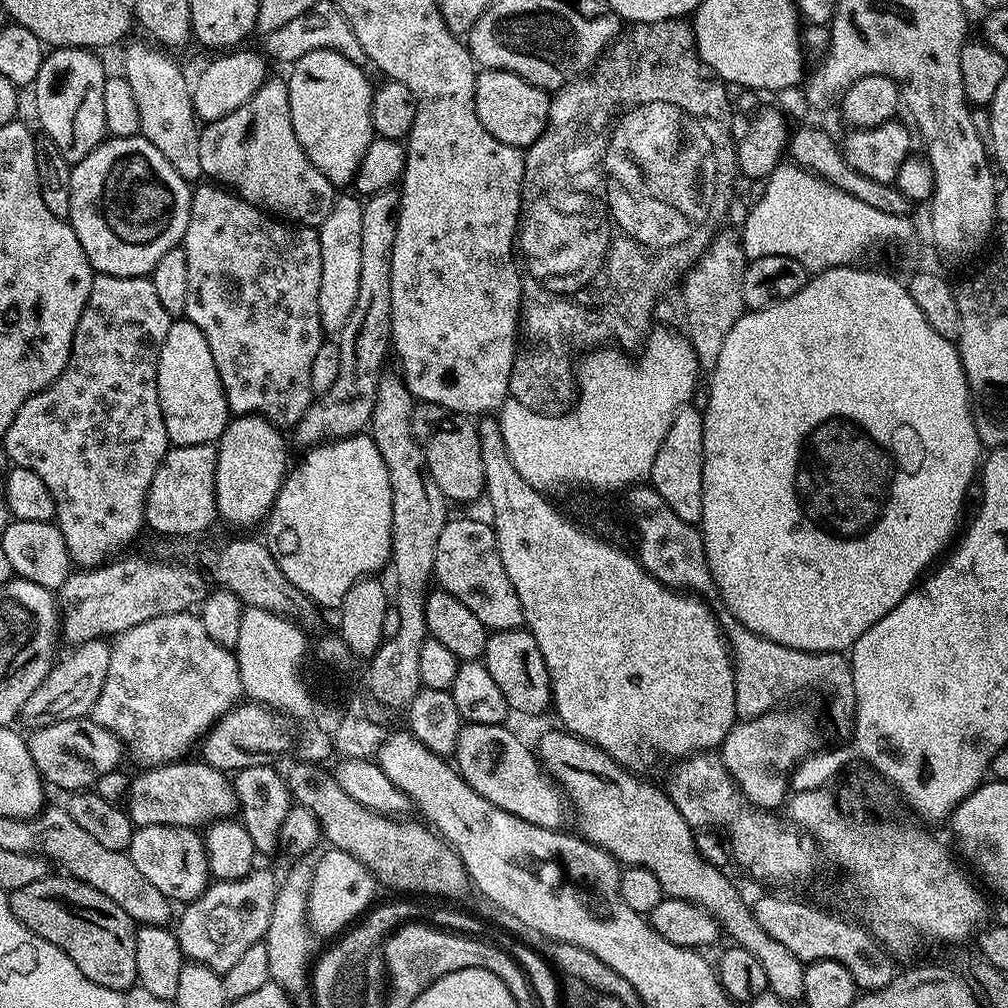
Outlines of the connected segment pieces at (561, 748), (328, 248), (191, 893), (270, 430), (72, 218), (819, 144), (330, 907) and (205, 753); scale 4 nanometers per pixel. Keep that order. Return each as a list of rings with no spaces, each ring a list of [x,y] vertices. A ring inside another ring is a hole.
[[[571,732],[542,733],[538,755],[548,775],[560,785],[567,803],[576,807],[579,835],[606,850],[621,865],[652,871],[665,897],[705,908],[721,929],[736,939],[733,941],[739,947],[750,950],[750,954],[758,958],[772,996],[803,1001],[806,990],[804,961],[794,958],[782,942],[774,942],[774,938],[758,926],[749,901],[740,900],[739,890],[723,876],[725,873],[703,860],[696,848],[694,830],[686,818],[678,814],[678,806],[674,806],[663,787],[647,784],[637,773],[614,762],[614,758],[598,745]]]
[[[337,195],[330,214],[318,226],[322,246],[322,282],[318,286],[318,314],[325,333],[338,334],[350,322],[358,298],[358,277],[362,270],[363,203],[355,195]]]
[[[146,826],[136,828],[127,851],[128,856],[138,866],[153,886],[158,886],[173,902],[196,900],[208,889],[210,873],[204,849],[204,837],[195,828],[182,826]]]
[[[233,415],[216,449],[216,510],[221,521],[248,528],[265,519],[290,471],[285,433],[265,416]]]
[[[113,136],[105,139],[104,143],[96,147],[90,154],[86,154],[86,158],[82,158],[72,165],[70,214],[66,219],[72,225],[74,234],[78,234],[78,242],[82,246],[86,258],[92,263],[93,269],[99,275],[148,276],[154,270],[154,266],[158,266],[158,258],[162,258],[162,254],[166,254],[166,250],[177,247],[183,241],[186,234],[186,226],[190,222],[192,193],[193,189],[190,187],[189,181],[184,180],[182,174],[178,174],[178,170],[174,170],[174,166],[170,166],[170,162],[166,162],[166,157],[145,136]]]
[[[802,128],[798,131],[795,129],[789,137],[788,154],[800,167],[807,168],[817,176],[829,181],[835,188],[842,190],[844,193],[853,194],[854,198],[869,203],[870,206],[877,208],[879,211],[905,216],[911,213],[911,208],[914,208],[913,203],[901,191],[898,191],[895,185],[874,182],[873,179],[858,174],[853,167],[845,162],[843,151],[839,148],[839,145],[837,143],[835,145],[833,140],[818,128]]]
[[[329,847],[327,851],[321,851],[320,861],[315,861],[308,895],[308,923],[317,937],[335,937],[343,933],[353,921],[369,911],[368,903],[375,898],[376,888],[378,889],[376,877],[358,858],[333,847]]]
[[[241,702],[204,735],[198,752],[204,763],[229,774],[246,766],[272,764],[275,756],[282,755],[292,742],[288,724],[289,719],[283,713],[267,708],[264,704]]]

